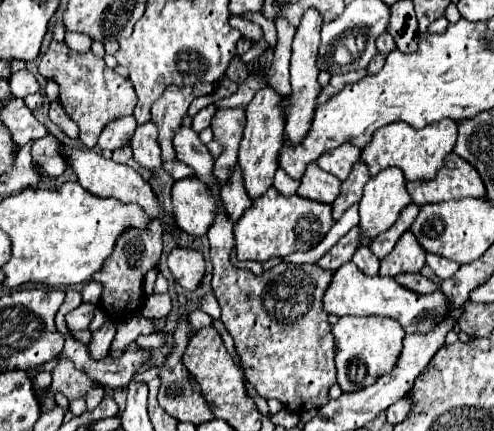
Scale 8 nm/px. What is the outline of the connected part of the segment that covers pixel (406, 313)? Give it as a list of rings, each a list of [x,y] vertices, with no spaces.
[[[346,262],[332,274],[332,282],[326,288],[326,294],[322,298],[322,308],[326,308],[326,312],[334,316],[348,316],[348,314],[352,316],[388,316],[400,322],[406,334],[414,334],[414,332],[424,334],[432,330],[450,312],[450,304],[446,302],[448,300],[440,290],[434,294],[422,296],[422,294],[406,290],[394,278],[384,278],[384,276],[370,278],[362,274],[354,266],[354,262]]]

